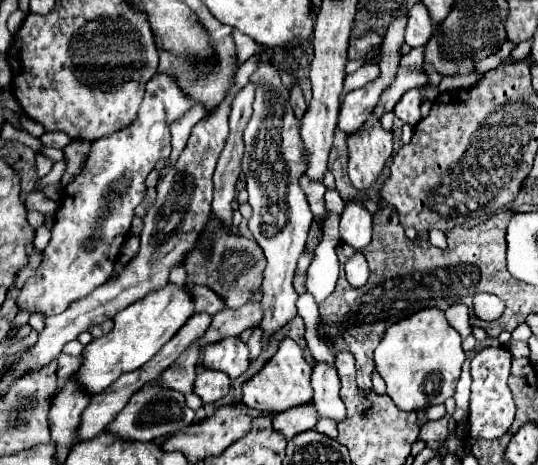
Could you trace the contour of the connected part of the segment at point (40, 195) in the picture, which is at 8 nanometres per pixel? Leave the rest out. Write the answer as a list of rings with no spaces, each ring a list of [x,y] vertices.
[[[30,192],[30,194],[26,196],[24,206],[26,206],[28,212],[30,212],[30,210],[38,210],[38,212],[40,212],[40,210],[46,210],[48,216],[52,216],[54,210],[56,210],[56,202],[48,200],[48,198],[44,196],[44,192]]]

